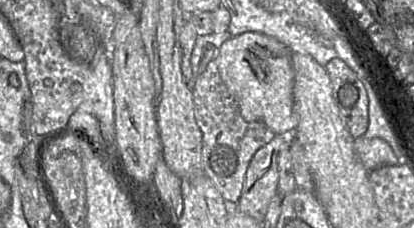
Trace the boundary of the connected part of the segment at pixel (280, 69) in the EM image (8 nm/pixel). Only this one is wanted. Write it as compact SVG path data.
M246 32L225 41L214 60L244 120L262 122L275 135L294 131L298 124L297 115L293 111L295 73L291 50L285 44L272 36Z

